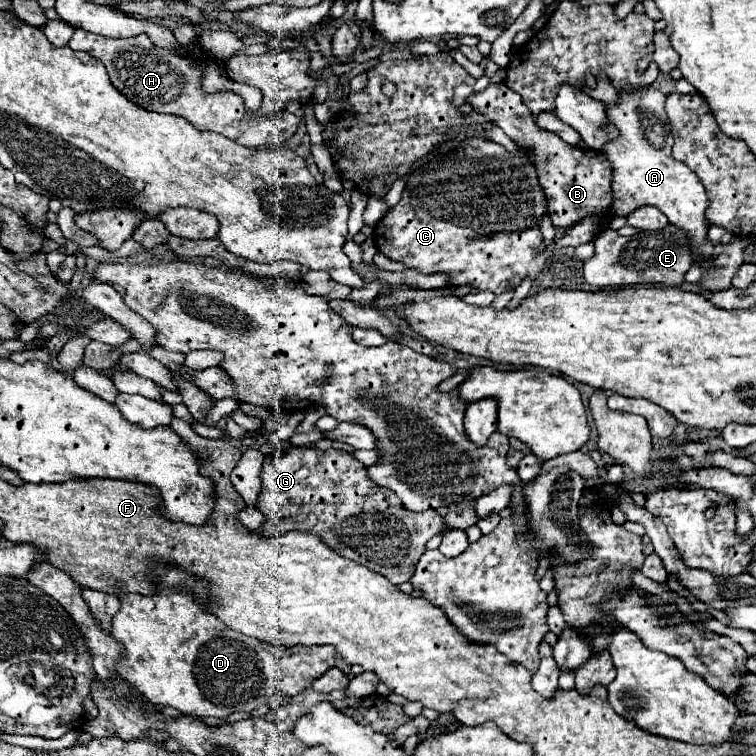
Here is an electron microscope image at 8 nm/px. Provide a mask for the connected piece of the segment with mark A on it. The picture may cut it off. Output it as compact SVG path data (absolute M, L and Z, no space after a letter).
M637 87L633 91L619 91L617 101L611 105L605 105L607 113L607 123L617 127L619 135L609 139L603 147L601 153L607 155L611 167L613 167L613 203L611 211L615 215L627 215L635 211L637 207L643 205L655 205L661 209L667 219L689 231L689 237L695 247L695 257L697 261L703 261L707 257L713 257L713 265L709 267L707 275L699 281L707 291L721 291L731 287L731 277L735 271L743 265L743 247L749 245L753 239L737 239L729 245L711 245L707 241L707 229L709 223L705 219L705 209L707 209L707 195L705 187L699 181L699 177L681 161L675 161L671 157L671 147L673 147L673 135L671 127L665 115L665 93L661 93L655 87Z

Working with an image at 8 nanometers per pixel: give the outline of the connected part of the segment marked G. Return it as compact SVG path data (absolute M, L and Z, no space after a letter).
M291 447L275 451L273 455L265 457L261 481L263 489L257 499L257 509L265 515L265 523L261 525L263 535L279 537L287 531L317 535L339 555L385 575L393 585L401 585L411 579L415 565L425 551L425 543L433 535L441 535L447 529L443 517L433 509L421 513L405 509L393 491L379 487L369 479L367 469L361 461L357 461L351 453L339 449L321 451L315 447Z

